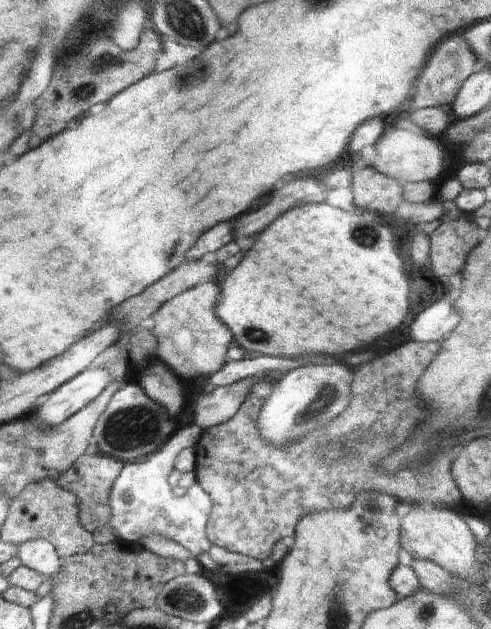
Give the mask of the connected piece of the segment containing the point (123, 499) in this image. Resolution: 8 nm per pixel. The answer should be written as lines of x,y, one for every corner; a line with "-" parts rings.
188,423
180,427
176,435
159,451
150,453
141,460
124,463
110,493
111,517
107,526
112,529
116,538
136,543
144,537
159,534
180,543
194,557
198,553
208,553
210,541
206,537
206,523
212,511
210,497
198,485
192,485
184,497
176,497
172,491
174,487
168,482
176,455
182,449
192,447
200,439
200,433
200,427

